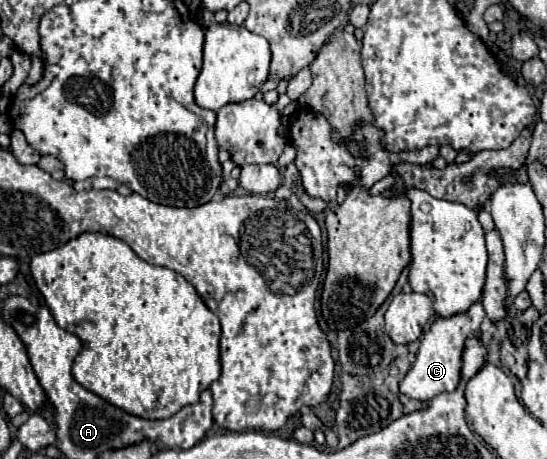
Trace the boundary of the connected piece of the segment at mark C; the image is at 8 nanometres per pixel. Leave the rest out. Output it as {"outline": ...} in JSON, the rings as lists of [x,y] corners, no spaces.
{"outline":[[[481,302],[473,304],[467,314],[457,314],[451,318],[437,318],[433,322],[433,326],[429,328],[429,332],[423,334],[421,344],[419,344],[419,352],[417,352],[417,360],[413,362],[413,366],[405,374],[405,378],[399,382],[399,390],[405,396],[409,396],[413,400],[421,400],[421,402],[429,402],[443,392],[453,392],[459,384],[461,352],[463,352],[465,338],[469,334],[481,332],[479,326],[481,326],[483,318],[485,318],[485,310],[483,310]]]}

